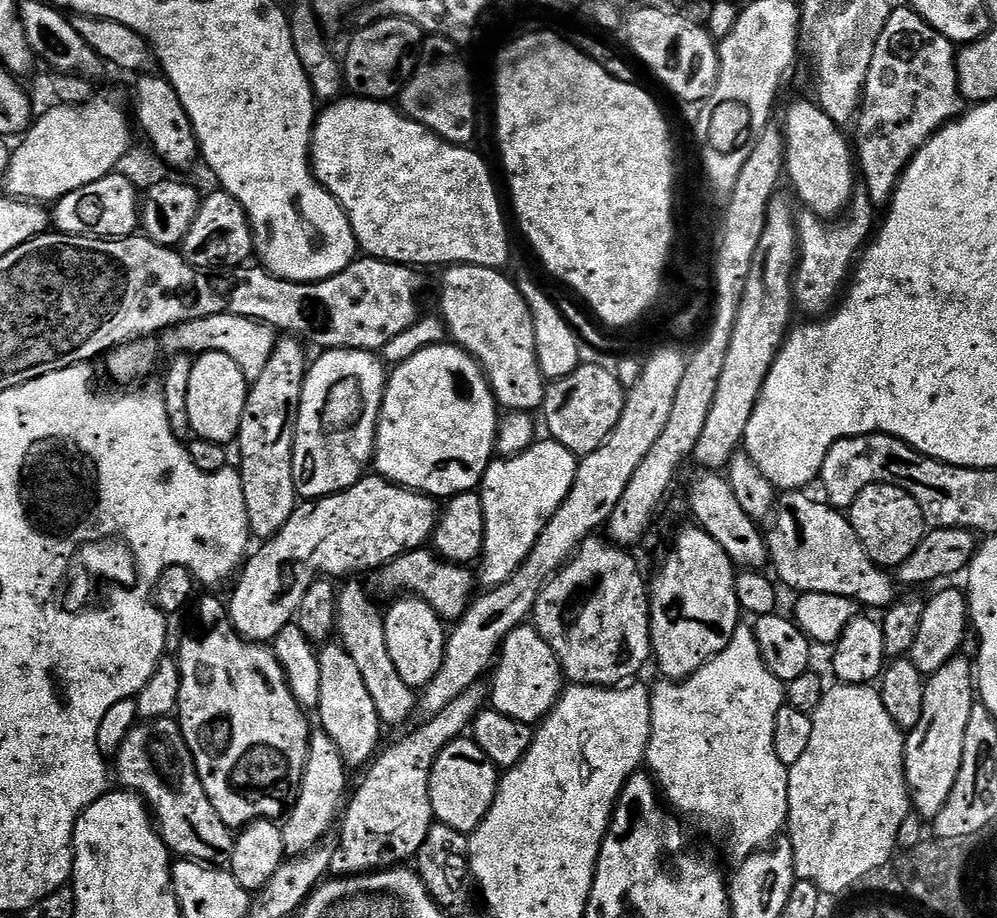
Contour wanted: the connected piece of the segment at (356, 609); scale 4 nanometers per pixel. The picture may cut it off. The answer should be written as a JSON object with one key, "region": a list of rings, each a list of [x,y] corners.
{"region":[[[348,582],[345,588],[339,589],[336,598],[336,632],[338,633],[339,643],[343,644],[346,654],[354,658],[354,663],[358,666],[358,671],[362,673],[362,683],[366,685],[366,691],[370,693],[371,700],[374,701],[374,710],[378,710],[381,725],[404,724],[408,720],[408,715],[418,708],[417,693],[398,674],[398,669],[390,659],[390,650],[386,650],[386,630],[384,629],[384,612],[382,608],[372,601],[372,596],[360,584]]]}

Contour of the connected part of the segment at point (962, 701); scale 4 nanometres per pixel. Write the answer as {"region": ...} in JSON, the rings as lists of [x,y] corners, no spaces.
{"region":[[[957,654],[952,660],[946,662],[942,666],[942,670],[938,670],[932,676],[927,677],[924,685],[924,705],[922,706],[922,718],[918,722],[918,726],[914,729],[914,734],[909,735],[904,742],[904,773],[906,774],[906,782],[908,783],[908,795],[910,797],[911,807],[914,809],[915,815],[919,816],[925,822],[935,820],[938,810],[942,810],[942,806],[946,804],[946,798],[950,798],[950,790],[954,790],[954,782],[958,782],[958,770],[962,770],[962,746],[966,746],[966,725],[970,722],[970,710],[978,703],[978,692],[974,687],[974,664],[971,659],[968,660],[964,654]]]}

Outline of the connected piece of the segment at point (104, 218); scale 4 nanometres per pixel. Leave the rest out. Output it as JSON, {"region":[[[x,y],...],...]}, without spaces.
{"region":[[[113,172],[55,201],[52,208],[52,224],[57,231],[70,236],[120,239],[133,235],[139,229],[139,209],[138,189],[128,178]]]}

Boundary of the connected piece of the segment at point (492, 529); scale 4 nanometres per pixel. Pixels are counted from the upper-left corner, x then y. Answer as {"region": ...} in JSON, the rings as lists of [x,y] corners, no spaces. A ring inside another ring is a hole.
{"region":[[[540,438],[526,451],[493,459],[488,465],[478,489],[486,522],[484,551],[478,561],[478,580],[484,583],[485,589],[496,588],[509,580],[530,550],[534,550],[538,534],[542,534],[574,486],[577,463],[577,456],[566,450],[566,446],[551,438]]]}

